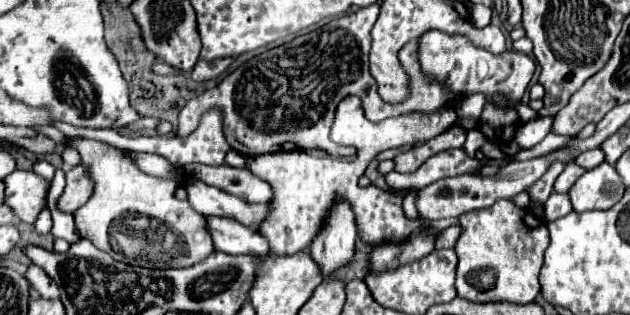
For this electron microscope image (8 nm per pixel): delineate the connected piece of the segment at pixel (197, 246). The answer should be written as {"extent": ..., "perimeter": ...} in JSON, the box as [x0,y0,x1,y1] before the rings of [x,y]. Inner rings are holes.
{"extent":[33,126,214,268],"perimeter":[[[50,126],[34,127],[33,130],[51,138],[57,145],[70,142],[79,151],[82,166],[86,166],[86,172],[94,182],[94,192],[90,200],[74,212],[74,222],[76,222],[78,234],[82,238],[88,238],[98,250],[108,252],[116,260],[122,260],[124,252],[120,252],[120,248],[116,252],[116,248],[110,244],[110,224],[114,224],[124,214],[136,212],[140,216],[150,218],[150,222],[160,222],[160,230],[166,232],[166,248],[160,248],[160,250],[164,250],[166,254],[164,252],[160,254],[154,252],[146,256],[134,254],[132,260],[128,260],[126,256],[126,262],[148,266],[148,268],[186,268],[206,258],[206,254],[214,252],[212,238],[204,224],[204,216],[194,212],[188,202],[180,202],[174,198],[174,190],[178,188],[178,182],[142,174],[118,148],[108,146],[104,142],[86,138],[68,140],[61,131]]]}

